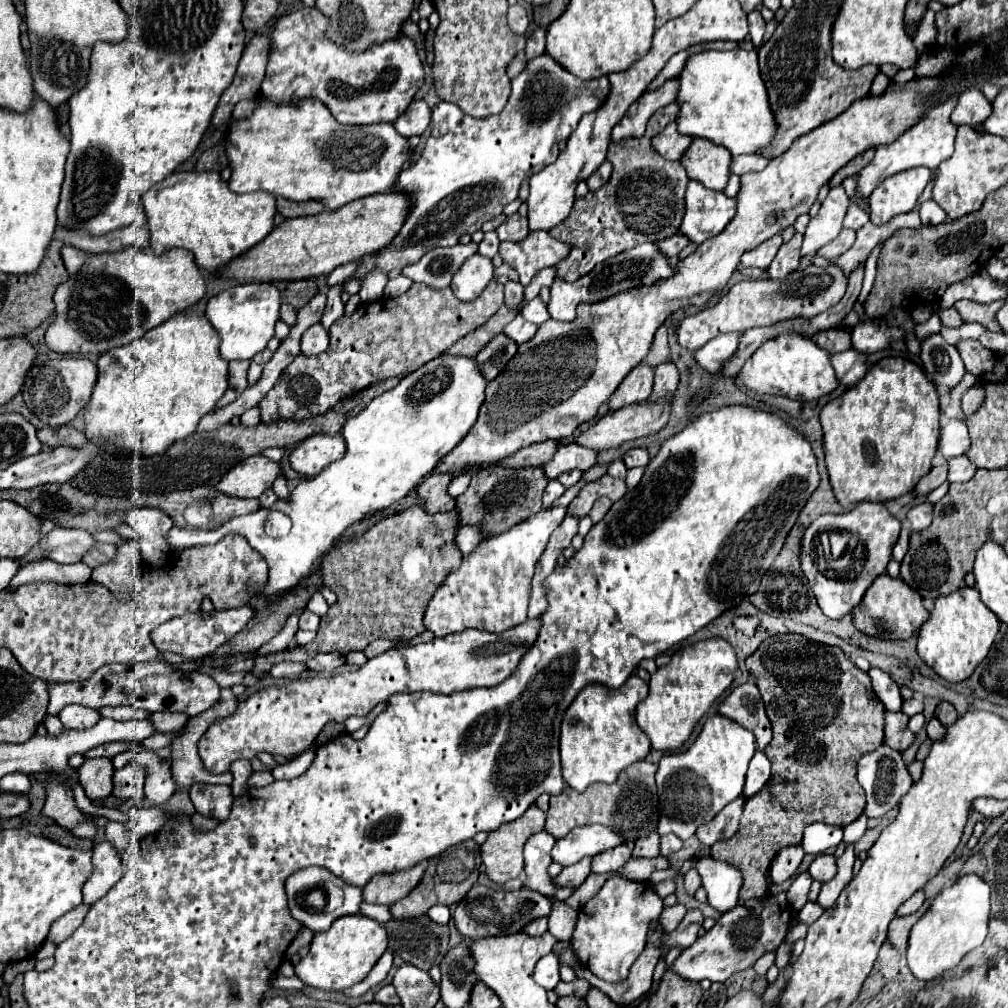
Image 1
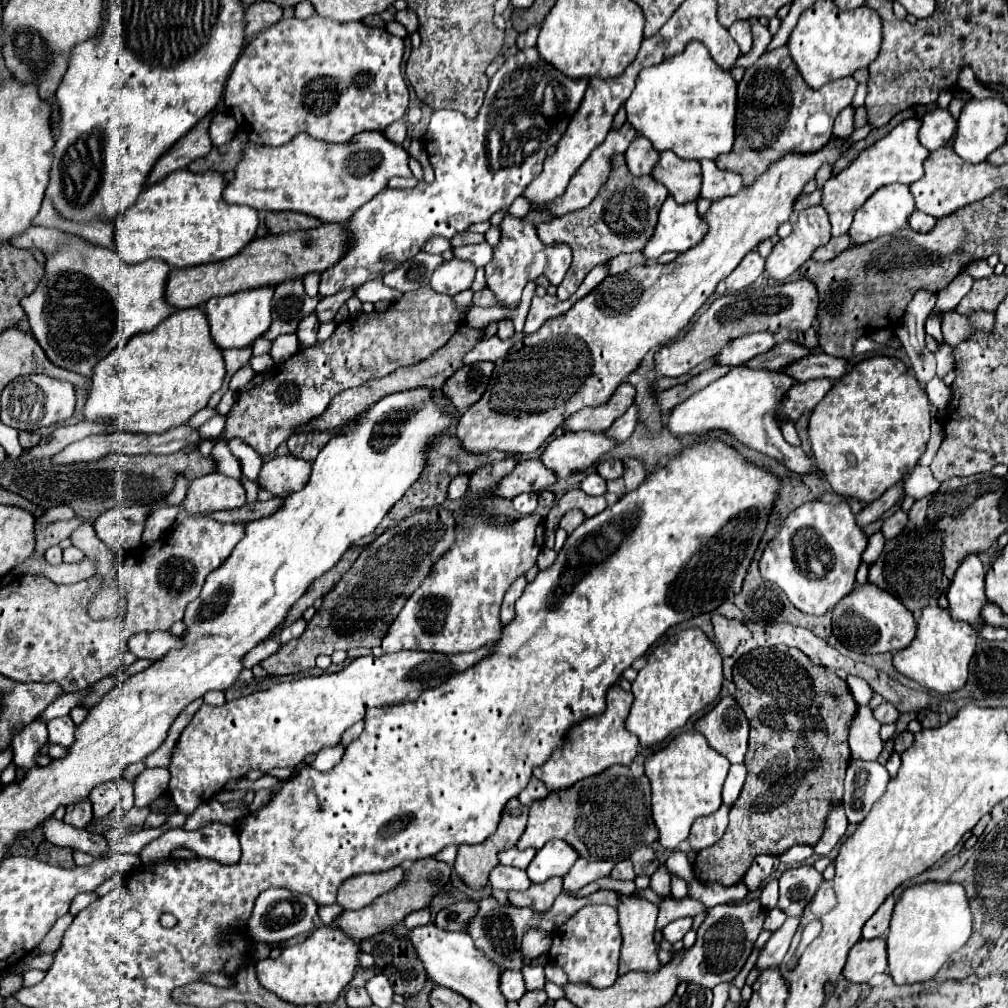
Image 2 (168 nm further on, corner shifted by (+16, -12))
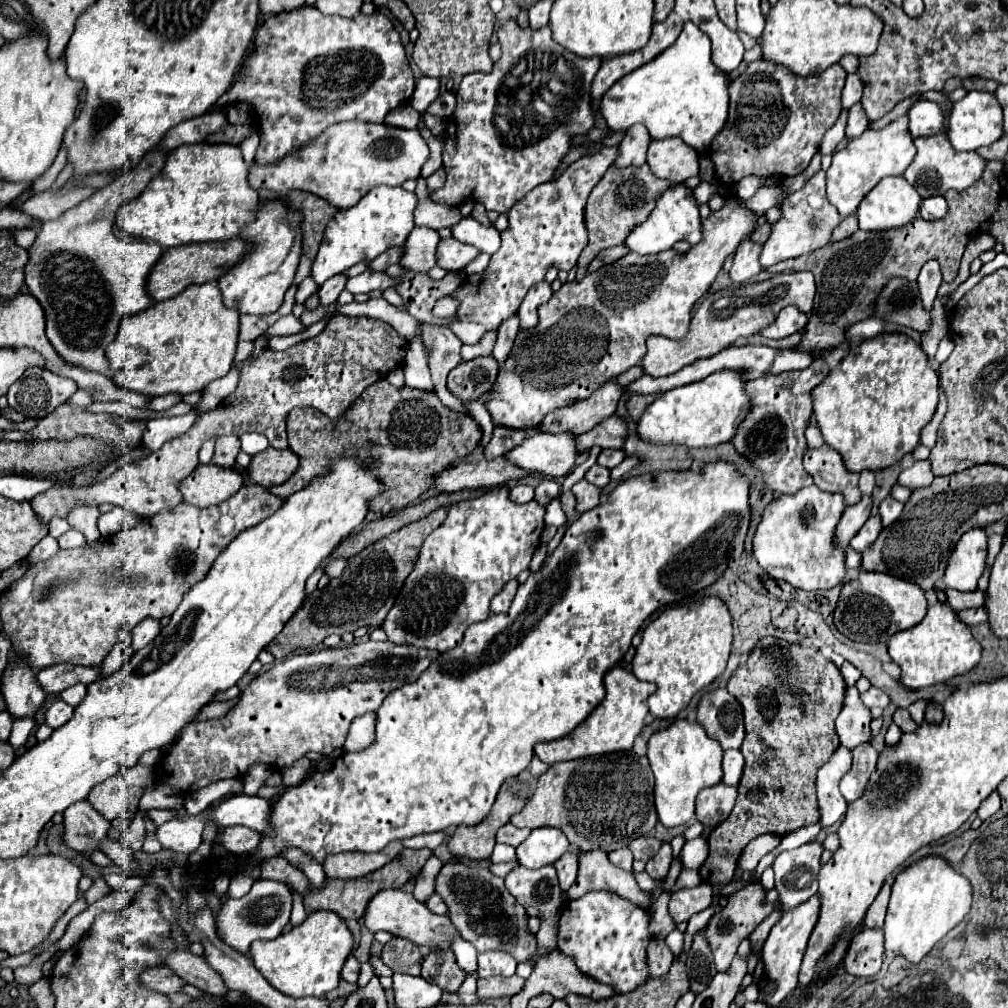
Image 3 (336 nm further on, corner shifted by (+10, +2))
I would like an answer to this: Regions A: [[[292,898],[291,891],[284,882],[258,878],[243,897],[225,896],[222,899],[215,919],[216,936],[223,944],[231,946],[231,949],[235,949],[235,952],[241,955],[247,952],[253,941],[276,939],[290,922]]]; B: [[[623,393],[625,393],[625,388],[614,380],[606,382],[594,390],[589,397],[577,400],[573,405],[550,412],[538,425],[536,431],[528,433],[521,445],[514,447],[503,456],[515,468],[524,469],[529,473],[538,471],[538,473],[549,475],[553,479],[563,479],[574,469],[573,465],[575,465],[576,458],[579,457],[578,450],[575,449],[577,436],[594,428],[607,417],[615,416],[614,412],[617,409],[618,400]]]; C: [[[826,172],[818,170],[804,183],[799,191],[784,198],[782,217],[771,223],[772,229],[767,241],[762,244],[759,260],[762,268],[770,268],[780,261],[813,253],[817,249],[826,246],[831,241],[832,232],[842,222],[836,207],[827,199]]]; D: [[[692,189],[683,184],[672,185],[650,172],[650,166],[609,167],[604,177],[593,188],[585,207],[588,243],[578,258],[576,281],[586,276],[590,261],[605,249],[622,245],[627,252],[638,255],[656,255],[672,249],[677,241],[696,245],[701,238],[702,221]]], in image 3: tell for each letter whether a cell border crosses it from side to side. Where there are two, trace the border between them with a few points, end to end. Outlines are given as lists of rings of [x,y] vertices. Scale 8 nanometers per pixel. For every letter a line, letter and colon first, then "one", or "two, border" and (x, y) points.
A: one
B: two, border (536, 431), (554, 434), (569, 432), (576, 436)
C: one
D: two, border (672, 185), (655, 201), (649, 215), (625, 235), (622, 239), (622, 244)

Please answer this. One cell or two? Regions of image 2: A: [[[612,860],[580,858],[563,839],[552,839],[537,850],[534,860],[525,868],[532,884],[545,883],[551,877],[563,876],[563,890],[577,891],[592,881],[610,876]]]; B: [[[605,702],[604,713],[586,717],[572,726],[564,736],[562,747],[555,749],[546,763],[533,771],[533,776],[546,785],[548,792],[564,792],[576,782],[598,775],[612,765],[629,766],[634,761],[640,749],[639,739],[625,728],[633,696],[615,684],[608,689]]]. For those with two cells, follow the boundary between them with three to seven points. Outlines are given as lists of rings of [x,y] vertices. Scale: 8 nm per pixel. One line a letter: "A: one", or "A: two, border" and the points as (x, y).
A: two, border (581, 858), (571, 867), (562, 875)
B: one

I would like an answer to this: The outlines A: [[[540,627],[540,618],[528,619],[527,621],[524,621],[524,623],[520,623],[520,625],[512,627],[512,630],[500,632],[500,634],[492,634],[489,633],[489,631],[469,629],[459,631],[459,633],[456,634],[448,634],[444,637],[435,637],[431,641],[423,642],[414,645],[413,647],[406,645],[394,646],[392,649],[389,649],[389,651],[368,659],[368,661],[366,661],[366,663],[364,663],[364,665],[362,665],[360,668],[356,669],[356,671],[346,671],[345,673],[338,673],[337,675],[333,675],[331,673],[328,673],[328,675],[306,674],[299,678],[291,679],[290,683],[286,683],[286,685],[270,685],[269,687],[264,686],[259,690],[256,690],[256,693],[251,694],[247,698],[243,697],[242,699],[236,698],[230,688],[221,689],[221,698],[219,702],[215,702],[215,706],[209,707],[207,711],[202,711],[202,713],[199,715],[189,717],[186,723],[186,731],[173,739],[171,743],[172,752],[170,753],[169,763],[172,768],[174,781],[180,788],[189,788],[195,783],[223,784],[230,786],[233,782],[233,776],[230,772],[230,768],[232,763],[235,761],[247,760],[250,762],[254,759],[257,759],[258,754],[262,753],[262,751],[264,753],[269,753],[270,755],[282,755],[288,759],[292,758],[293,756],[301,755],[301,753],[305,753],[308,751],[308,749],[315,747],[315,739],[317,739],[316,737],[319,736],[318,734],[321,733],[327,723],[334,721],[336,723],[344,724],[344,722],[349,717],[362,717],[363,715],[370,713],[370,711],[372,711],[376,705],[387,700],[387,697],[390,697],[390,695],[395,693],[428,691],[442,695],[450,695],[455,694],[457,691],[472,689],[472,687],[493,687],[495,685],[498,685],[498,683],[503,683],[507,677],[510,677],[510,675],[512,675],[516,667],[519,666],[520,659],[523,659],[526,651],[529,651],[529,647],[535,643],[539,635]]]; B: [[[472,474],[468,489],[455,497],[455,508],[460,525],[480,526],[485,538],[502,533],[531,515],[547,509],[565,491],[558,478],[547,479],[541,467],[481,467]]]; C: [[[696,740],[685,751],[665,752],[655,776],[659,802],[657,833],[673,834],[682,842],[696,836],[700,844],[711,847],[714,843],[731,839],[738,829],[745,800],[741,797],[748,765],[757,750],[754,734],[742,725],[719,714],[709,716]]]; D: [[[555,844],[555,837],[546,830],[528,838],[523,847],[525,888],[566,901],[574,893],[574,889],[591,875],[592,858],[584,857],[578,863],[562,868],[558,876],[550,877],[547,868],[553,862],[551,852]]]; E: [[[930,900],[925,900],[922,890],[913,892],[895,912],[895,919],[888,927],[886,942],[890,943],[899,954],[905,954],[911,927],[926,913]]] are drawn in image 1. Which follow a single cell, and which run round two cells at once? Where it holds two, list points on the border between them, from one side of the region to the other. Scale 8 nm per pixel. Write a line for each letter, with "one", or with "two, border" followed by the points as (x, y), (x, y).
A: two, border (239, 699), (233, 711), (216, 718), (196, 744), (201, 764), (208, 771), (229, 771)
B: two, border (548, 479), (541, 495), (541, 503), (544, 508)
C: two, border (740, 796), (721, 808), (706, 822), (703, 822), (695, 831), (695, 835)
D: two, border (553, 877), (552, 882), (556, 886), (572, 886), (574, 888)
E: two, border (925, 900), (917, 910), (910, 914), (895, 917)

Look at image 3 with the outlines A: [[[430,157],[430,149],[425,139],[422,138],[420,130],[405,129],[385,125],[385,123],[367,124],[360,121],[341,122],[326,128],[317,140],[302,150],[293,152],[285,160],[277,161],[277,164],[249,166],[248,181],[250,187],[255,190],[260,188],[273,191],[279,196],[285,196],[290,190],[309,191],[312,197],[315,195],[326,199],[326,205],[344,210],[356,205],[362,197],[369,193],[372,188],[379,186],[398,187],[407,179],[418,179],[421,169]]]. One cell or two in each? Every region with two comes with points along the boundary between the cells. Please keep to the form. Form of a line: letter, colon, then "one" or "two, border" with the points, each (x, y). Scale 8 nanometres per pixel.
A: one

